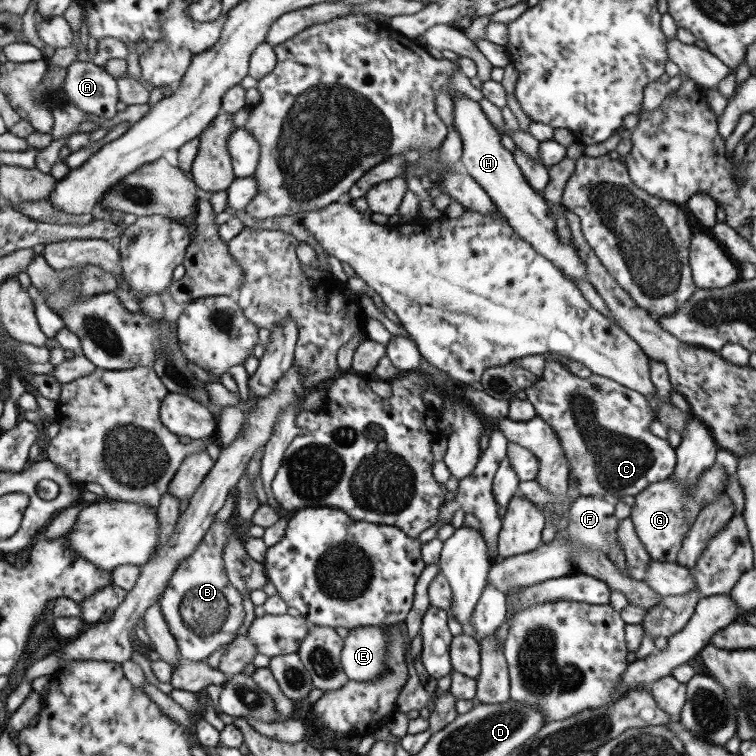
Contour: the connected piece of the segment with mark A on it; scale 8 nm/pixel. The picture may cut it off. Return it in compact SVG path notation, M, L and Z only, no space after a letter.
M75 61L66 72L63 91L67 104L108 120L116 114L118 92L116 78L109 76L110 72L91 61Z

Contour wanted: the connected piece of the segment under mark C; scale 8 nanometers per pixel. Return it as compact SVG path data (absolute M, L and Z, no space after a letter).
M553 358L545 361L542 374L521 396L533 405L536 416L555 431L569 464L568 475L575 477L580 496L606 498L614 504L618 497L635 497L645 487L666 480L674 472L674 448L669 446L667 439L658 438L649 432L648 426L654 416L646 398L639 392L594 373L586 379L573 376Z

